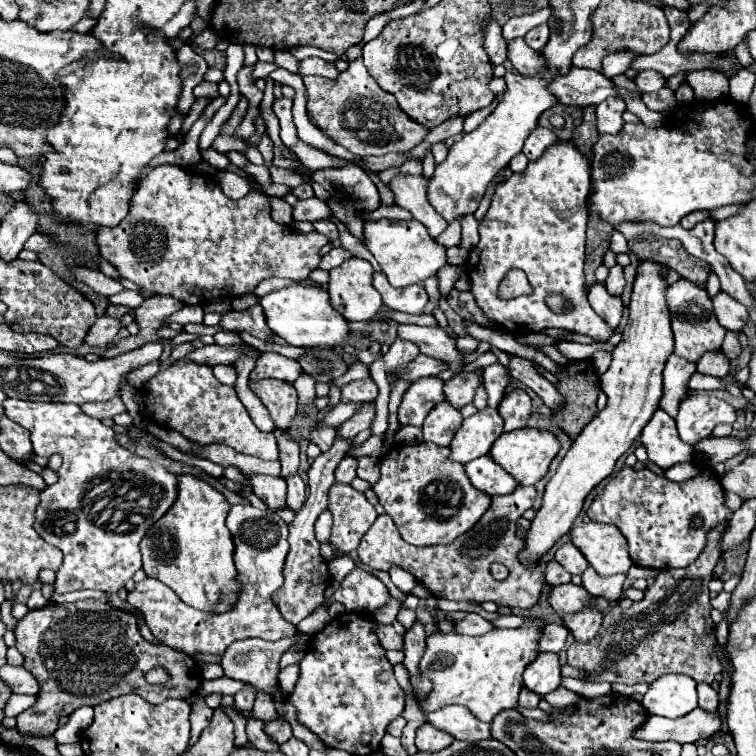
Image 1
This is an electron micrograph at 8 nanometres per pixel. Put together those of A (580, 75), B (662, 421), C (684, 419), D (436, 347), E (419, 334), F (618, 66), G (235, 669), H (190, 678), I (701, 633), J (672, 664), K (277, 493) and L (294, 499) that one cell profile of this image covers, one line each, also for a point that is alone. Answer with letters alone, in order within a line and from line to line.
A
B
C
D E
F
G
H
I J
K
L

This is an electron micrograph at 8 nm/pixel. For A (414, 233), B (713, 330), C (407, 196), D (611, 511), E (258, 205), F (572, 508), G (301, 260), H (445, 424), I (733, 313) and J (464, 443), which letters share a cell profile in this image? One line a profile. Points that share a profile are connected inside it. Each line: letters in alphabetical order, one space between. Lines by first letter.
A
B
C
D
E G
F
H
I
J

